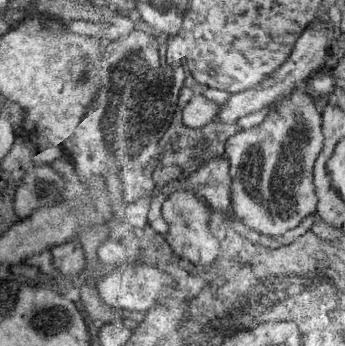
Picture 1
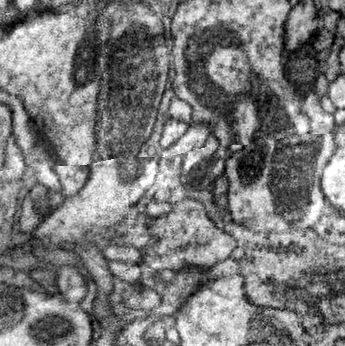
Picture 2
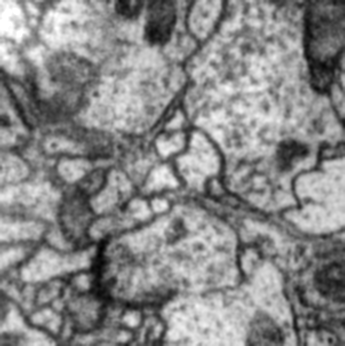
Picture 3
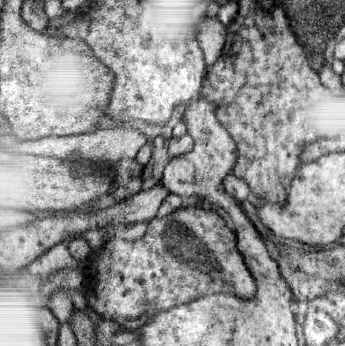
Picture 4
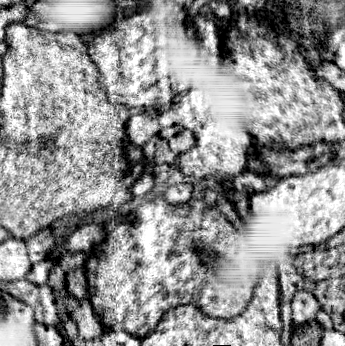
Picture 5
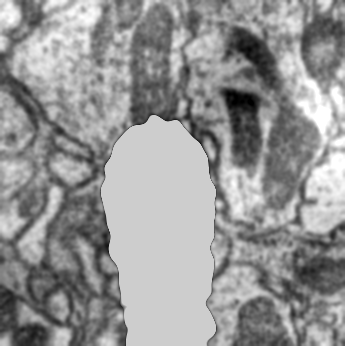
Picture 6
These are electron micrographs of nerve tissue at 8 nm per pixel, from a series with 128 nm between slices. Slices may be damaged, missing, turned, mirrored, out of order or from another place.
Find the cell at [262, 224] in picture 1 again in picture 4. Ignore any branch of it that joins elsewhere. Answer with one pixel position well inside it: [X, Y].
[272, 103]

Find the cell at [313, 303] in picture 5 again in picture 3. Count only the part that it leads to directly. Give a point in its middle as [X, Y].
[321, 344]

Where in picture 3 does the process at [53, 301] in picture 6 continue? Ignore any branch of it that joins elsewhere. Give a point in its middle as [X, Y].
[46, 318]

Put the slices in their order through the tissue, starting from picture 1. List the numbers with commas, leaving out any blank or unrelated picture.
1, 2, 6, 3, 4, 5

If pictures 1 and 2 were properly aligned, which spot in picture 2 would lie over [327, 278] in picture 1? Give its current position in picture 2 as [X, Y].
[326, 284]

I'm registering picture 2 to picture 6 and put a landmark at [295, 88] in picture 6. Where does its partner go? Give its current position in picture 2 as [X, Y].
[279, 90]

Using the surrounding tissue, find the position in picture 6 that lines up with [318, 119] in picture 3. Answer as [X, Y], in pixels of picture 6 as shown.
[321, 110]

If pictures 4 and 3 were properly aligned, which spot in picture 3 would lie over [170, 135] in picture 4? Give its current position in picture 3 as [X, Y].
[158, 135]

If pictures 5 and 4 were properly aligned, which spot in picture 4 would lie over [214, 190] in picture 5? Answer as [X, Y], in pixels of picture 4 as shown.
[204, 195]

